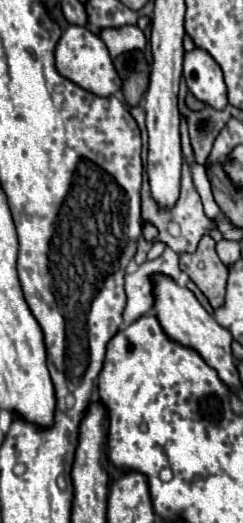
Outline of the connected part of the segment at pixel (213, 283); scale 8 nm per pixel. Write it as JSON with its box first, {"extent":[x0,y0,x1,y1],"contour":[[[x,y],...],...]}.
{"extent":[179,235,227,309],"contour":[[[205,235],[195,253],[179,255],[181,271],[189,275],[189,279],[207,295],[213,309],[223,305],[225,299],[225,283],[227,283],[227,267],[215,253],[215,241]]]}

